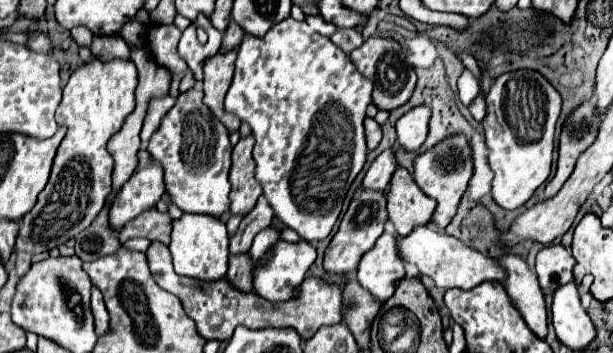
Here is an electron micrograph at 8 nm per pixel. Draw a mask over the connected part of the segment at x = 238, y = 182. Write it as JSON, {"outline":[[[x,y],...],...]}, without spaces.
{"outline":[[[253,135],[245,137],[245,139],[239,139],[239,143],[233,147],[233,165],[231,165],[231,209],[229,213],[231,215],[247,215],[255,203],[257,203],[257,197],[261,195],[261,185],[257,183],[255,179],[255,161],[253,161],[253,145],[255,145],[255,139]]]}

